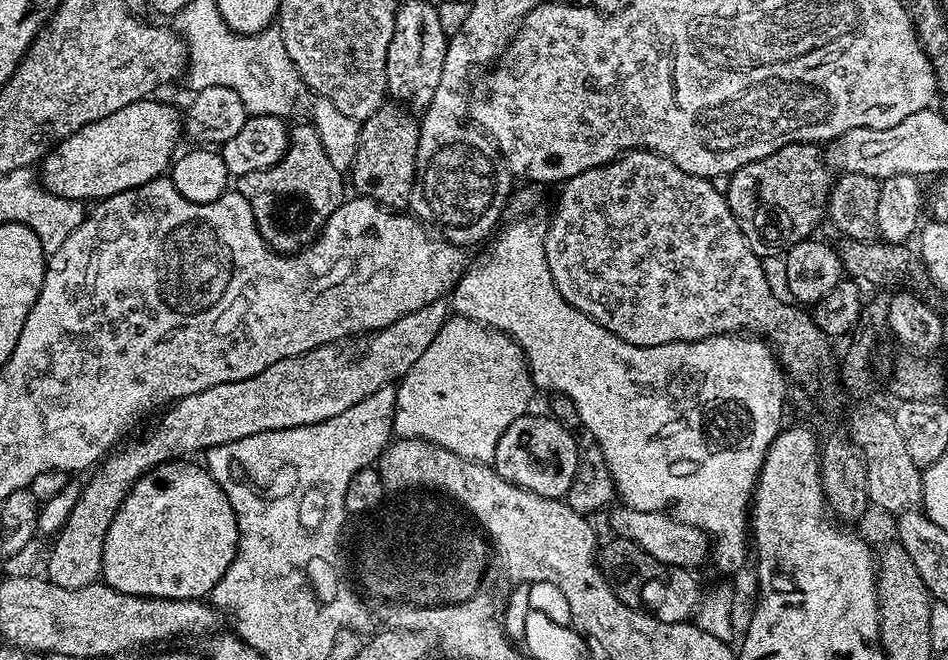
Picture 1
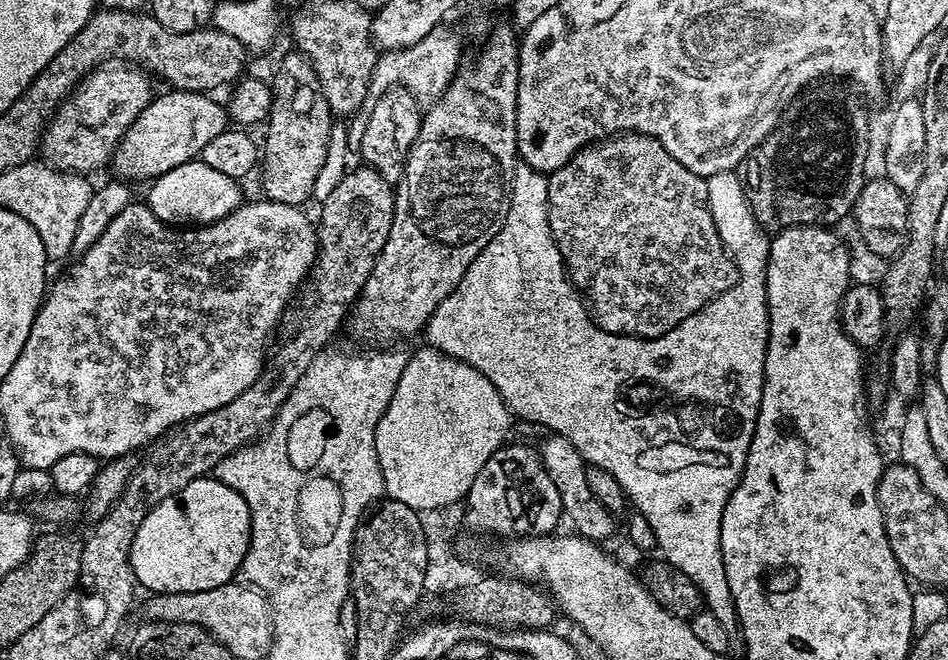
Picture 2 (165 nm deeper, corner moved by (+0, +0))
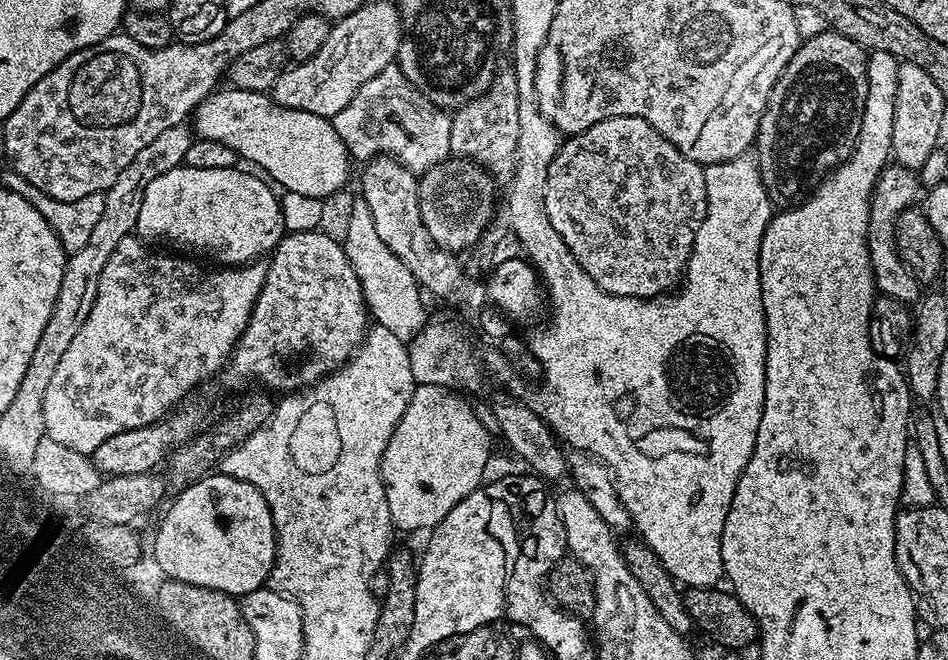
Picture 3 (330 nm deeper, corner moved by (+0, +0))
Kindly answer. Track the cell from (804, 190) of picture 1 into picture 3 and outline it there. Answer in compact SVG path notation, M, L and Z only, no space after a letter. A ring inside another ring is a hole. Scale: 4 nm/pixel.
M820 32L801 43L794 58L790 58L788 67L776 79L756 131L754 159L760 168L762 186L766 186L766 194L777 209L783 210L803 201L832 169L852 155L856 139L860 137L862 114L866 106L868 58L869 53L861 44L840 32Z

